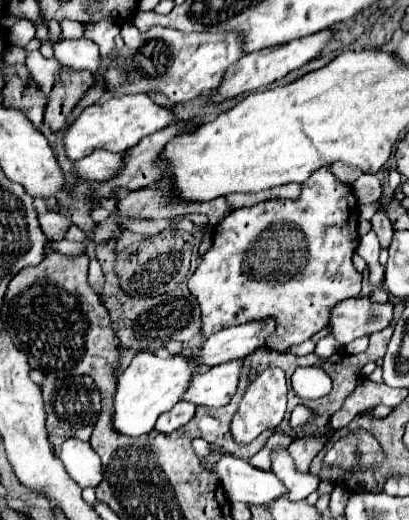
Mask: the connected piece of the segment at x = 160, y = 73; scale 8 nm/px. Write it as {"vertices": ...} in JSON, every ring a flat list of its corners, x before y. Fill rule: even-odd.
{"vertices":[[127,21,121,25,121,37,125,47,119,49,119,55,111,57,105,73,101,75,105,89,119,97,135,93,163,93,171,103,191,101,215,89,221,83,223,71,243,57,235,35,179,33,159,25,139,33,139,29]]}

